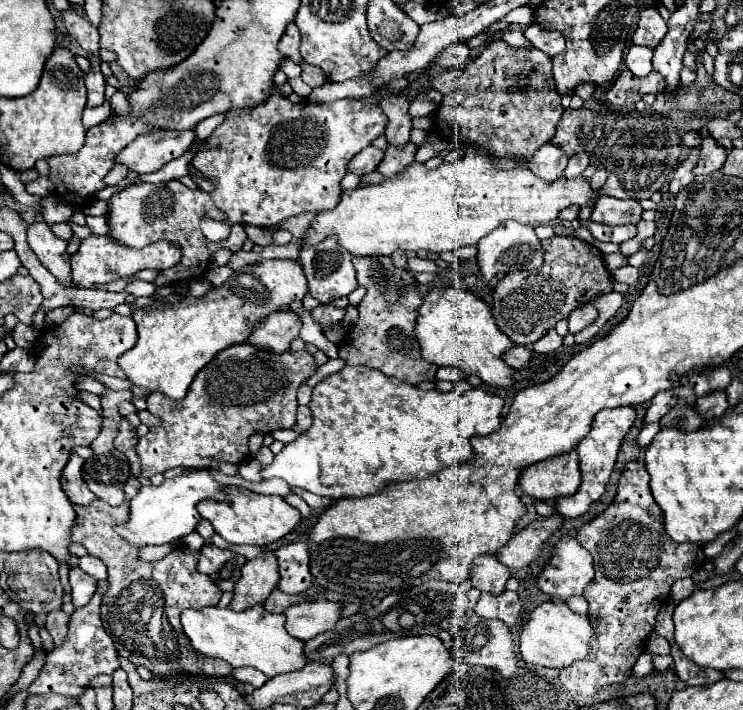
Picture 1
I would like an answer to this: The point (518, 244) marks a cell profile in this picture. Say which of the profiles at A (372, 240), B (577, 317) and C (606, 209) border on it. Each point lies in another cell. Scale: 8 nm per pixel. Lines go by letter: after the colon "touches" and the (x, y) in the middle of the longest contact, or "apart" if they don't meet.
A: touches (503, 223)
B: apart
C: apart

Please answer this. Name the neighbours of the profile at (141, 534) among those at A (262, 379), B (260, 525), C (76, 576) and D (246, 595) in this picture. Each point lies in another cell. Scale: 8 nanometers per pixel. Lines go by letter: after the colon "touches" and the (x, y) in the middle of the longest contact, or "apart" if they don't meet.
A: touches (199, 468)
B: touches (211, 500)
C: apart
D: apart

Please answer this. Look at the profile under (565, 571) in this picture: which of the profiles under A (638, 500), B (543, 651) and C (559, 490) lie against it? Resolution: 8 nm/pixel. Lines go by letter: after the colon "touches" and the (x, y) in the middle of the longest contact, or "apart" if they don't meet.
A: touches (592, 559)
B: touches (558, 601)
C: apart

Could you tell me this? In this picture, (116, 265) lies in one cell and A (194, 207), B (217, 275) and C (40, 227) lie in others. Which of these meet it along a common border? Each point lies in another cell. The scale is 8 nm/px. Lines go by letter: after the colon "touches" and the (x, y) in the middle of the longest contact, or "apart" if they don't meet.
A: touches (151, 243)
B: apart
C: touches (70, 272)

